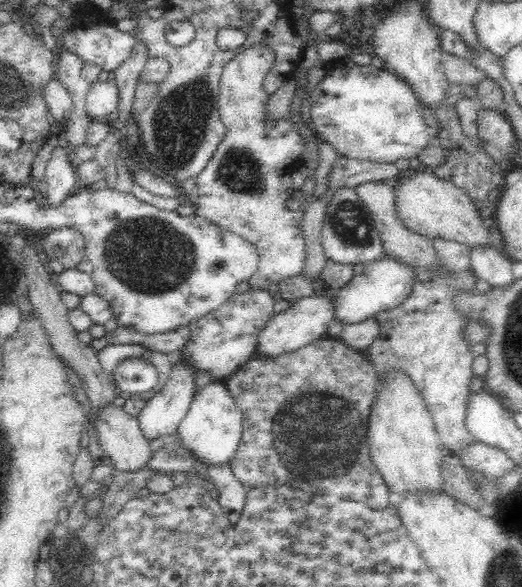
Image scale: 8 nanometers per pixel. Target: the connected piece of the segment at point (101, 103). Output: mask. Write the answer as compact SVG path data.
M97 80L90 85L86 95L87 114L96 120L115 113L118 106L119 92L116 80Z

